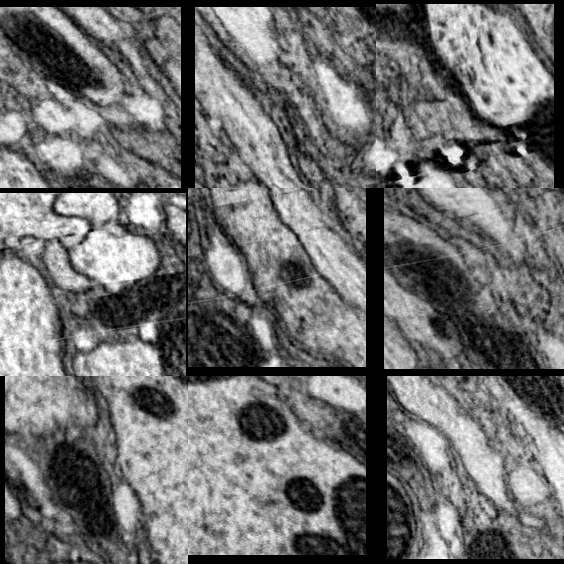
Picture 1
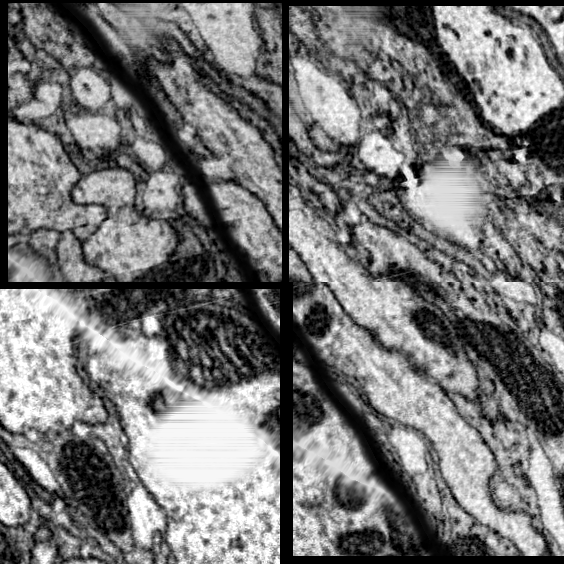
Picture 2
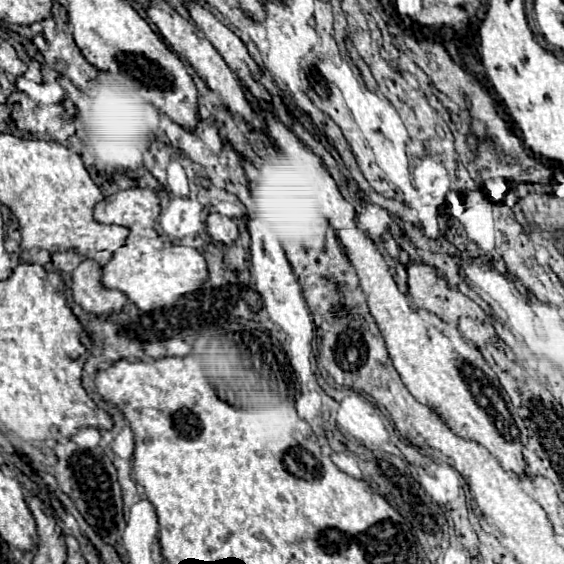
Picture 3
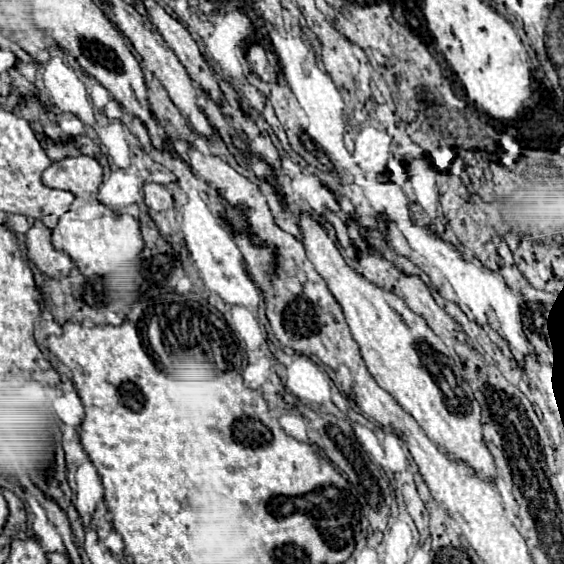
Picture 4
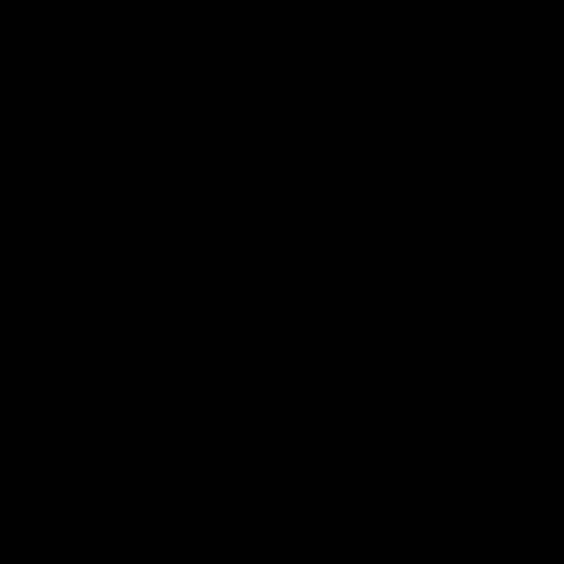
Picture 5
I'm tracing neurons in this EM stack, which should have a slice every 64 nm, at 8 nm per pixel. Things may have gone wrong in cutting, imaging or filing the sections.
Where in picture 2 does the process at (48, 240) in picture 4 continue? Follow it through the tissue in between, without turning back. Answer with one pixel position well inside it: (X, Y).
(70, 257)

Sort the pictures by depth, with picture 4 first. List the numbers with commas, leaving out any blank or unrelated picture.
4, 3, 2, 1

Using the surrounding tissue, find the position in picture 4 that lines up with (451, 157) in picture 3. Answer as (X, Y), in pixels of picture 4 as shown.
(393, 124)

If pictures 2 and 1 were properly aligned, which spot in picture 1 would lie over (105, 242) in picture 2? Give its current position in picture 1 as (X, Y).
(92, 251)

